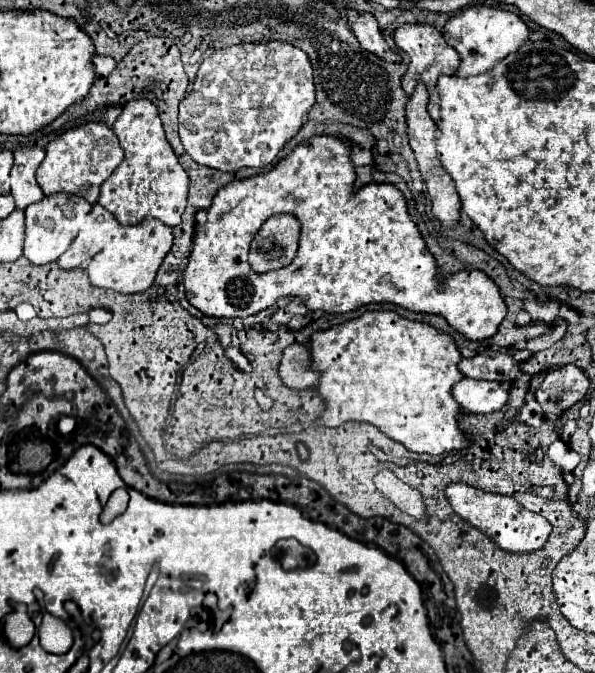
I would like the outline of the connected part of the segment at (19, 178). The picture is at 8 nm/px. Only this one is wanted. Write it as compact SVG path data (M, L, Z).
M20 148L14 152L14 168L10 172L12 180L12 196L20 210L44 198L42 188L38 186L34 172L44 160L44 148Z

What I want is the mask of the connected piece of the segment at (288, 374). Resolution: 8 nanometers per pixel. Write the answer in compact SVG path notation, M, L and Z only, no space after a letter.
M292 344L286 348L280 364L280 378L286 386L294 390L314 388L318 384L320 372L312 370L312 354L302 344Z

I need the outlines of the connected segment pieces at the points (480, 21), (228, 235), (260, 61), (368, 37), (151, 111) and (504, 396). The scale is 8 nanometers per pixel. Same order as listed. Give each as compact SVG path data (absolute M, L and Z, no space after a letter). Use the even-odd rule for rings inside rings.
M474 6L474 8L462 10L460 14L452 16L446 22L444 38L462 58L462 64L460 64L456 76L468 78L468 76L478 76L478 74L488 72L490 68L496 66L496 62L504 60L510 52L516 52L524 42L528 42L530 28L514 12L502 10L502 8Z
M314 136L310 138L308 142L300 144L294 152L290 152L282 162L278 162L272 170L264 172L264 174L258 174L258 176L252 176L252 178L244 178L244 180L234 180L230 184L226 184L222 190L218 190L218 194L214 196L214 202L212 206L208 208L208 222L198 228L196 232L196 238L194 238L194 248L190 252L190 258L188 258L188 266L184 270L184 288L186 288L186 298L188 302L198 308L202 314L206 316L212 316L212 318L246 318L246 316L252 316L252 314L258 314L262 312L266 306L272 306L276 304L278 298L288 298L288 296L300 296L300 300L310 308L310 310L322 310L322 312L330 312L330 314L342 314L342 312L350 312L350 310L356 310L360 306L366 306L366 304L372 304L372 302L390 302L390 304L398 304L402 308L408 308L412 312L426 312L426 314L438 314L442 318L448 320L448 324L458 332L462 334L464 338L468 340L484 340L484 338L490 338L498 332L498 326L500 322L506 318L506 304L498 292L498 286L482 272L482 270L462 270L462 272L456 272L452 276L446 278L446 286L442 286L442 282L436 278L436 262L432 258L432 254L428 252L420 232L418 232L418 226L414 224L414 220L410 218L408 214L408 208L406 208L406 200L402 196L402 192L398 188L394 188L392 184L366 184L364 188L360 188L358 192L352 190L354 186L354 164L350 162L350 156L348 156L348 146L344 140L336 138L336 136ZM280 212L288 212L288 214L294 214L302 228L300 228L300 246L298 246L298 252L294 256L294 262L286 268L280 268L280 270L274 270L274 272L268 272L266 276L264 274L254 274L250 264L248 264L248 248L250 248L250 242L256 234L256 230L260 230L260 224L264 220L268 220L270 216L274 214L280 214Z
M286 42L238 44L232 48L222 48L204 58L194 84L188 86L188 92L180 102L180 140L184 150L202 166L222 172L234 172L244 166L264 168L272 164L284 144L298 134L304 124L304 116L314 106L314 102L316 88L312 64L306 52L300 48Z
M348 10L348 24L352 28L352 32L358 36L358 42L362 44L362 48L366 48L368 52L376 54L382 60L388 62L400 62L400 56L388 46L388 42L384 40L376 18L370 12L356 12L356 10Z
M146 98L130 100L114 122L112 130L120 140L124 160L102 184L98 198L100 206L114 214L122 226L142 222L148 216L158 218L166 226L180 224L188 196L188 174L180 166L172 146L166 140L158 108Z
M464 378L458 386L454 386L454 398L466 412L488 414L502 410L510 398L510 392L494 382Z

